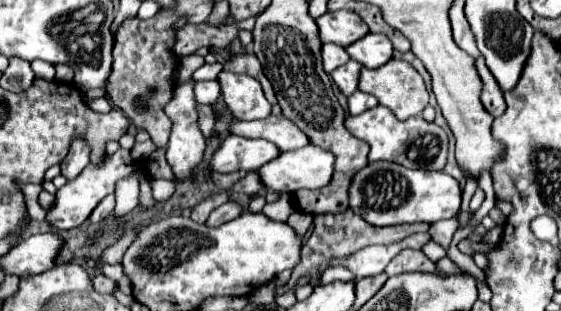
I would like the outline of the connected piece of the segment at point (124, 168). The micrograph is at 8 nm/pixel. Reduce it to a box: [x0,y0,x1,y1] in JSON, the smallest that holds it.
[45,148,155,232]

